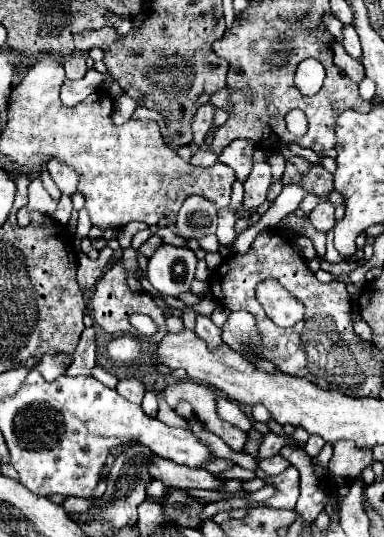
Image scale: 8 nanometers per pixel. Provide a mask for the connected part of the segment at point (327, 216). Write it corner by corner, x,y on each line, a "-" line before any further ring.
321,199
319,205
311,211
309,221
313,223
313,227
315,227
317,231
329,233
329,231
333,229
333,225
335,225
335,215
333,215
333,211
335,211
335,207
333,207
327,199

